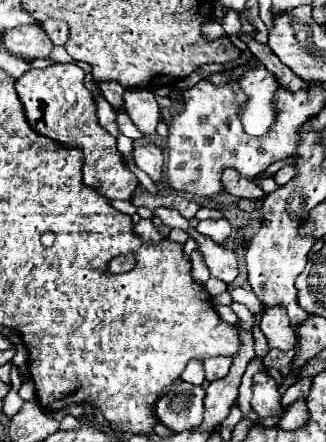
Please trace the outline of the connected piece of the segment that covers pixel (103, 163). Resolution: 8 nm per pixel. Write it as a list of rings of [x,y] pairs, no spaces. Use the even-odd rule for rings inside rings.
[[[52,64],[42,70],[28,70],[16,80],[16,92],[24,104],[30,126],[64,146],[78,146],[84,152],[84,182],[98,188],[110,200],[130,200],[140,182],[122,160],[116,138],[100,126],[96,116],[96,102],[84,86],[86,72],[76,64]]]

